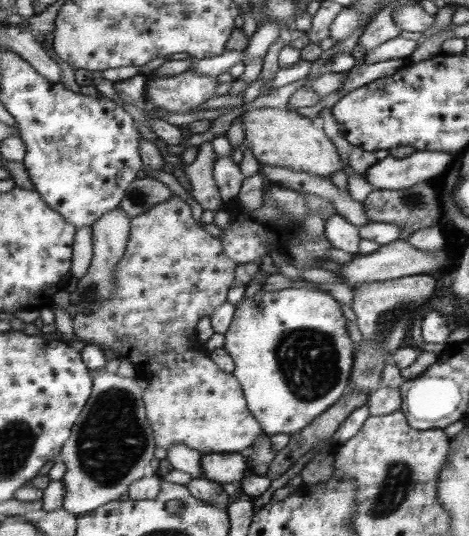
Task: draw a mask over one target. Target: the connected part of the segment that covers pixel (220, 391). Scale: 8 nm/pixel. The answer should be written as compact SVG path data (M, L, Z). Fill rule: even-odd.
M173 195L172 199L131 218L124 255L114 268L115 289L90 310L72 316L73 332L85 340L85 345L113 348L119 360L132 362L137 373L147 379L146 387L142 389L144 408L156 434L157 448L166 450L173 448L173 444L183 444L203 454L242 454L263 432L256 417L249 412L243 389L232 373L218 369L208 356L185 356L185 350L191 344L191 338L185 336L195 334L193 322L199 322L205 315L211 316L226 302L236 265L228 259L221 242L192 220L189 204Z

